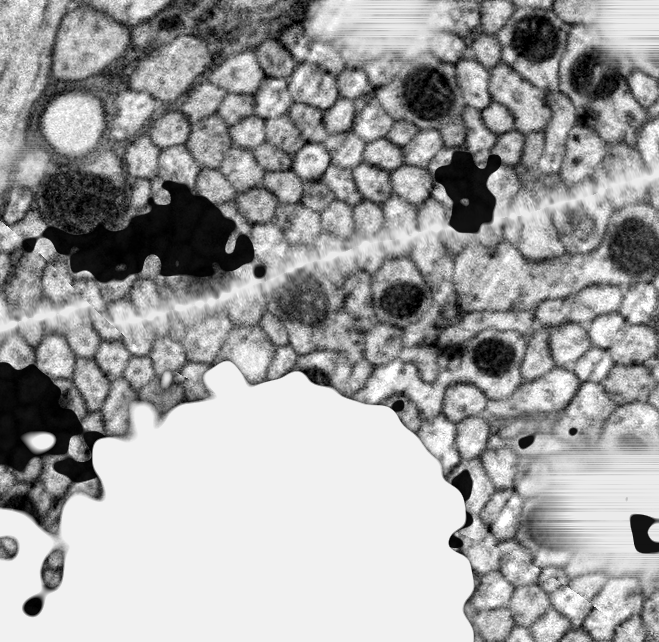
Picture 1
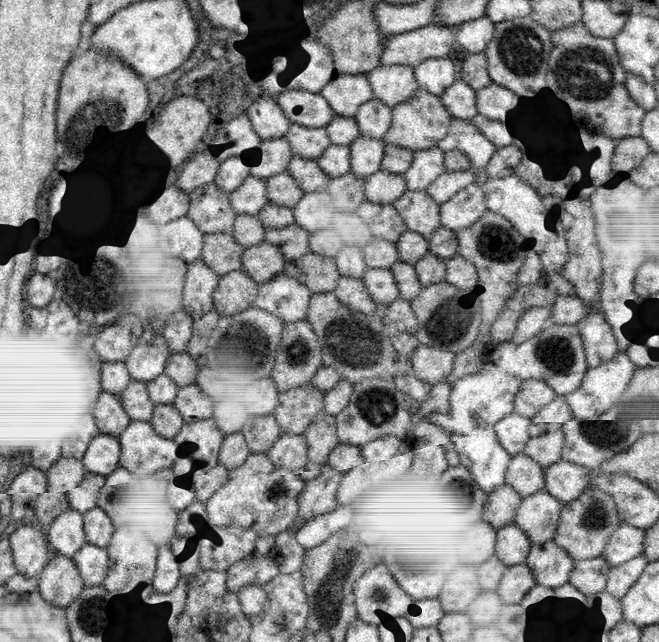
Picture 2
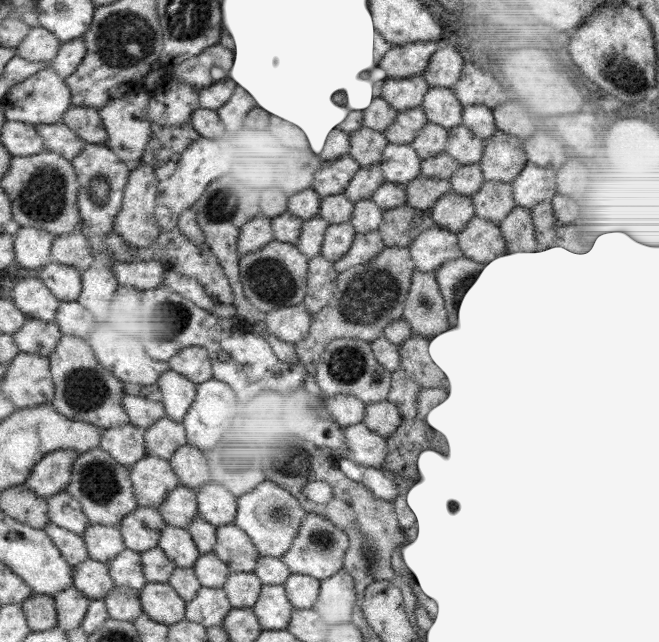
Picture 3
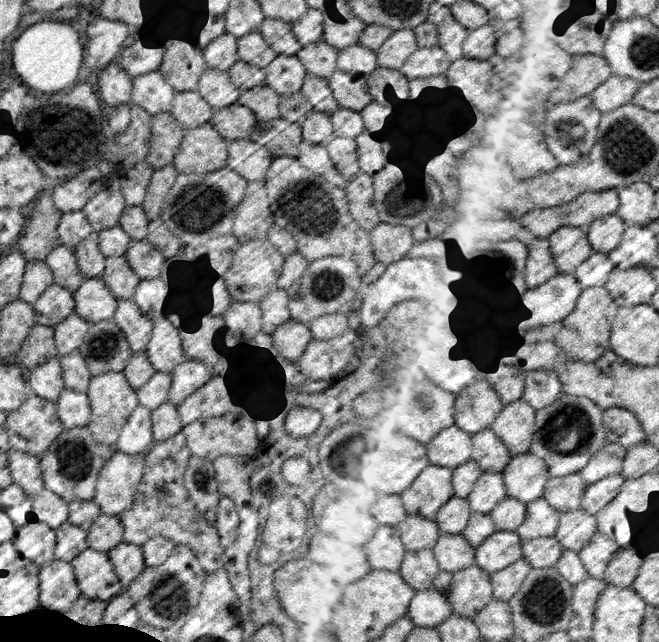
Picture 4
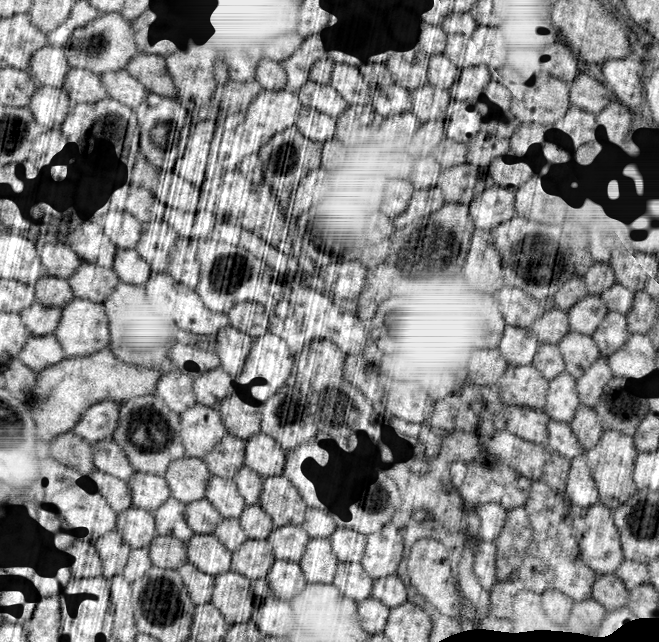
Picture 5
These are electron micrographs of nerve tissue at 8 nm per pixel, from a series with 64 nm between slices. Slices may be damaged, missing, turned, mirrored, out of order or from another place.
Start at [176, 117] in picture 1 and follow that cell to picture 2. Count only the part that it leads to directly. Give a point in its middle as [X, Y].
[171, 204]

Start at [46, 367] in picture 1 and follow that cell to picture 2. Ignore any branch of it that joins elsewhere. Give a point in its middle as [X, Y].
[143, 452]

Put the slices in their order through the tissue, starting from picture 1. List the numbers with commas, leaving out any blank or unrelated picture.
1, 4, 5, 3, 2

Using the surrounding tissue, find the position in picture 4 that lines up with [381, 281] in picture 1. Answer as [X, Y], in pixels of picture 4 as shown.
[384, 180]

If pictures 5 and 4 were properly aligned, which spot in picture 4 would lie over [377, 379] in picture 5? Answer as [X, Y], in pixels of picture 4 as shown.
[351, 339]

